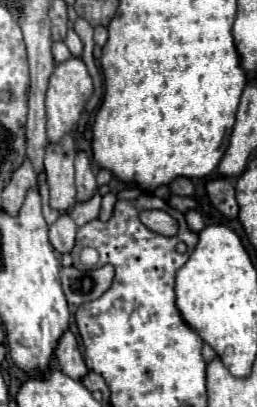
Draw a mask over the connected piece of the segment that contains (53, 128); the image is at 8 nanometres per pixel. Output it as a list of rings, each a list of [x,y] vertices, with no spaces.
[[[70,57],[68,61],[62,61],[54,67],[54,73],[50,75],[50,85],[46,91],[46,117],[48,117],[48,139],[50,143],[56,143],[62,135],[70,133],[70,129],[80,119],[86,101],[94,93],[92,77],[86,69],[86,63],[82,57]]]

